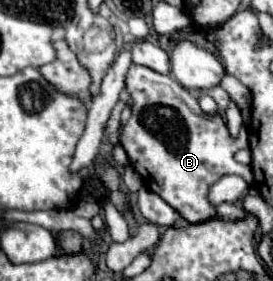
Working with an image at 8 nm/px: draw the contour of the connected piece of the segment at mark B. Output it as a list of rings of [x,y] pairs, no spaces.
[[[131,65],[127,71],[127,91],[133,97],[133,115],[121,129],[121,145],[129,155],[133,169],[143,177],[143,185],[167,201],[189,223],[199,223],[215,215],[207,201],[209,187],[223,175],[235,173],[253,177],[251,167],[239,165],[233,155],[249,147],[247,131],[237,139],[229,135],[221,115],[205,115],[197,97],[171,75],[161,75],[143,65]]]

